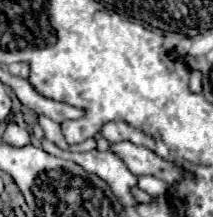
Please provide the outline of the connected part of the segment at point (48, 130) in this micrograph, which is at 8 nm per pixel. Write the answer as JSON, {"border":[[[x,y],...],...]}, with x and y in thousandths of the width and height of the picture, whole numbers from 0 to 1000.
{"border":[[[178,539],[178,567],[197,576],[197,594],[216,613],[216,641],[263,659],[263,567],[244,548],[225,548],[225,539]]]}

